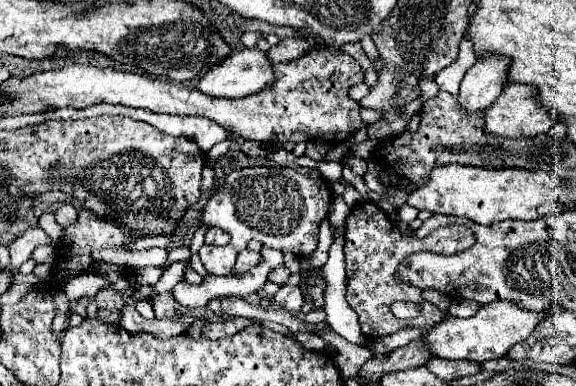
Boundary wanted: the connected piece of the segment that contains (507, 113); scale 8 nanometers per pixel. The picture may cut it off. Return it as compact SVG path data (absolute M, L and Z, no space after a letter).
M526 84L506 86L502 94L494 100L494 106L486 110L484 120L486 120L486 134L502 138L522 138L522 136L534 138L538 134L546 134L554 124L554 116L534 100L534 88Z

